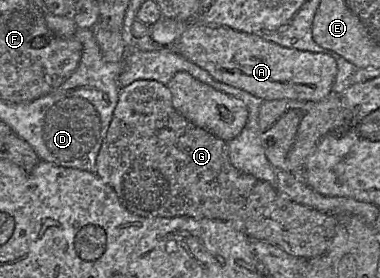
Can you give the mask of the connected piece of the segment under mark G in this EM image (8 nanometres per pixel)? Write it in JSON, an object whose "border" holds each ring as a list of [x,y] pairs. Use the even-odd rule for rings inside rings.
{"border":[[[135,80],[131,84],[120,89],[117,105],[113,111],[107,133],[96,157],[95,173],[114,189],[124,207],[135,215],[141,217],[166,218],[185,216],[197,219],[207,218],[237,222],[237,224],[240,224],[246,235],[253,241],[264,241],[273,244],[287,253],[302,259],[311,259],[324,254],[329,248],[336,232],[337,216],[293,202],[288,197],[282,195],[276,187],[269,182],[236,169],[229,160],[226,141],[219,139],[205,129],[196,126],[182,116],[174,108],[172,96],[167,86],[156,80]]]}

